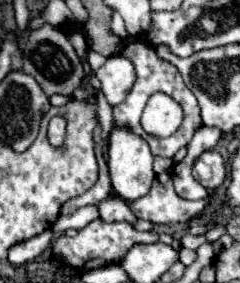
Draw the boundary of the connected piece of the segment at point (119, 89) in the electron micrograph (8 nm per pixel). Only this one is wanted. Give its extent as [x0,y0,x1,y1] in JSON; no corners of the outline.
[96,56,136,106]

